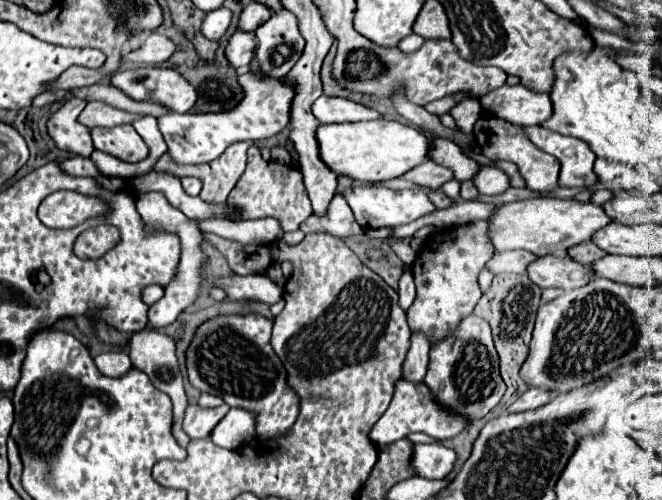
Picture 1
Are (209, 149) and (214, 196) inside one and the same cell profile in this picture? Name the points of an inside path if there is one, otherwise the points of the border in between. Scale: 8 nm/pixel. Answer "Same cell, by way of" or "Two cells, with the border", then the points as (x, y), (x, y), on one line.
Two cells, with the border (167, 152), (176, 164), (205, 164), (218, 159), (227, 150), (227, 147), (230, 147), (233, 143), (243, 141), (255, 143)

